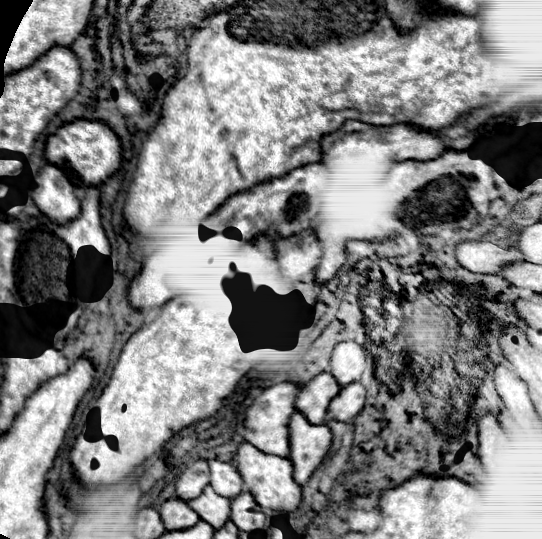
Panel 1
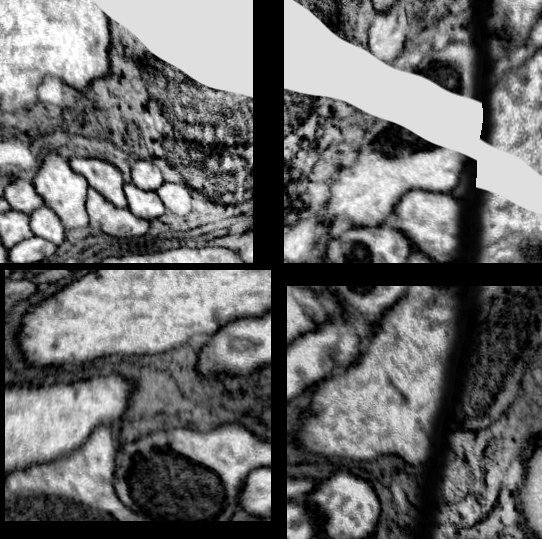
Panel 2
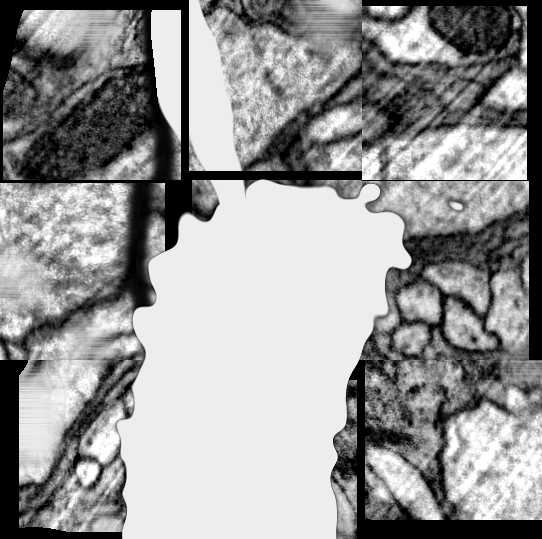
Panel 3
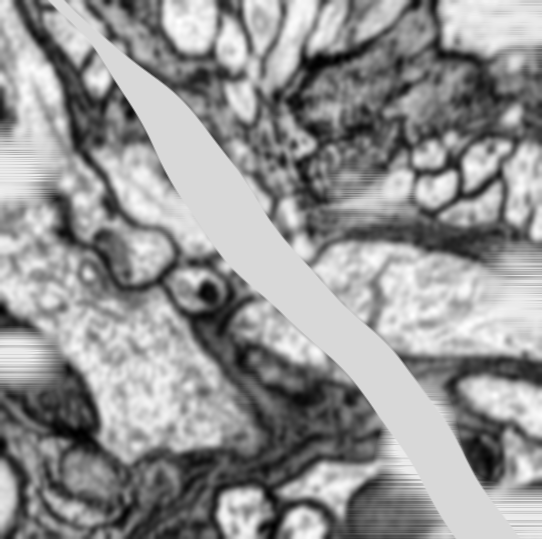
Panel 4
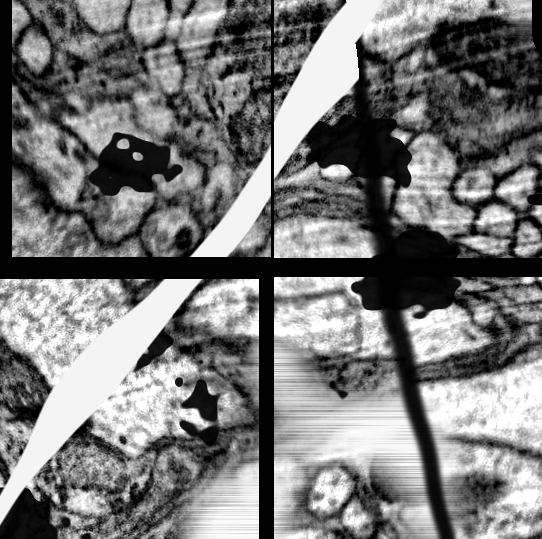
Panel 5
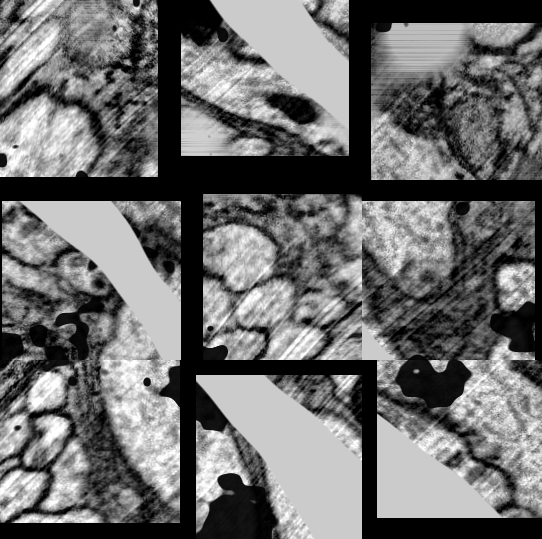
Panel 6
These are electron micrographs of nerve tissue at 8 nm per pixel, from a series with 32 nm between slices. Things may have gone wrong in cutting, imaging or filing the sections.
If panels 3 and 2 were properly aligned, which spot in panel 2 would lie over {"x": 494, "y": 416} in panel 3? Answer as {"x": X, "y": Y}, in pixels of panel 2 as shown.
{"x": 70, "y": 75}

